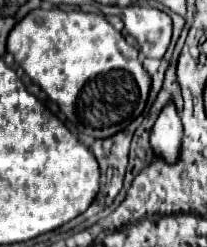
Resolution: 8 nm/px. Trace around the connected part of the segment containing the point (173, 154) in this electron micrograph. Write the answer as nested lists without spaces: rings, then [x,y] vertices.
[[[167,105],[161,111],[159,119],[155,121],[155,125],[151,129],[149,143],[151,143],[155,157],[159,157],[167,163],[179,161],[181,143],[183,143],[183,125],[181,125],[181,119],[173,105]]]

